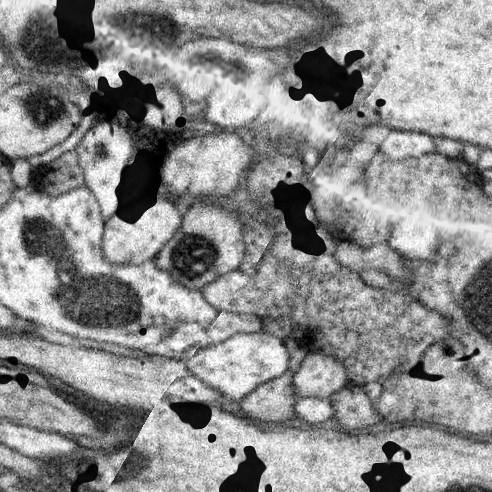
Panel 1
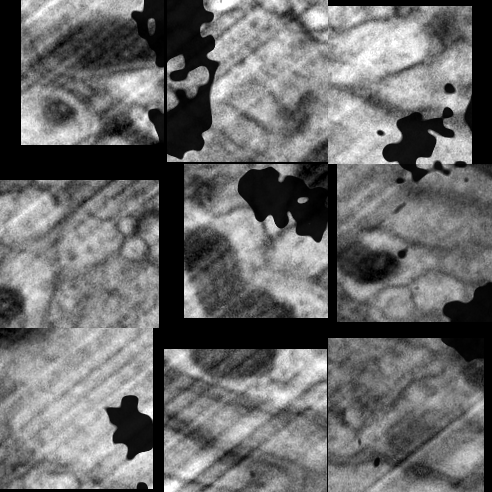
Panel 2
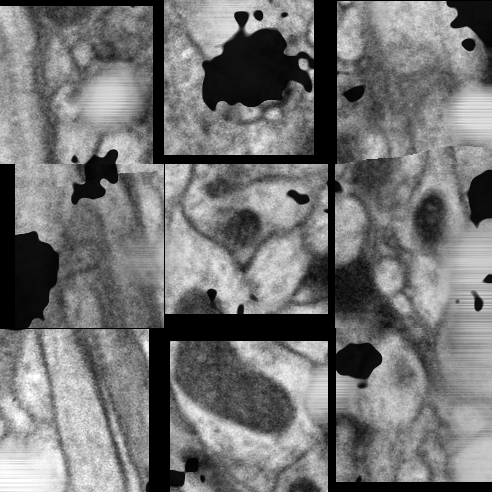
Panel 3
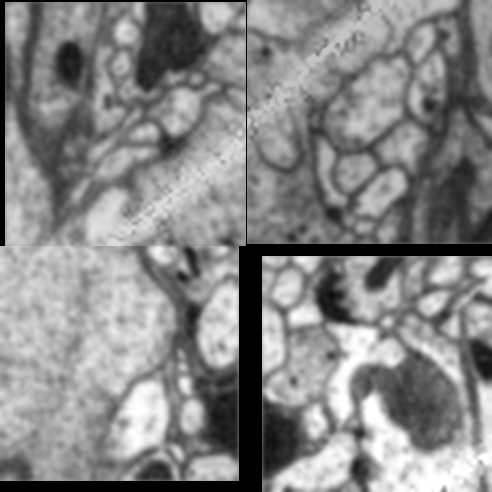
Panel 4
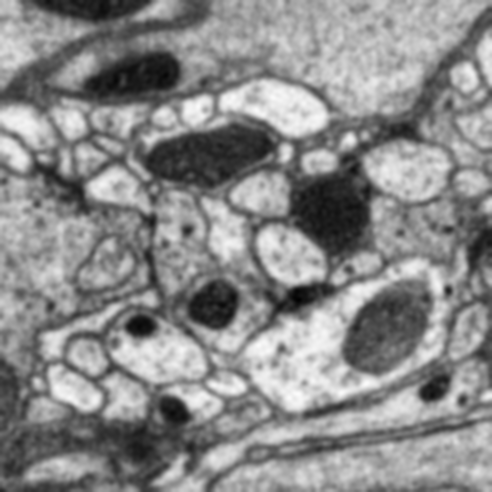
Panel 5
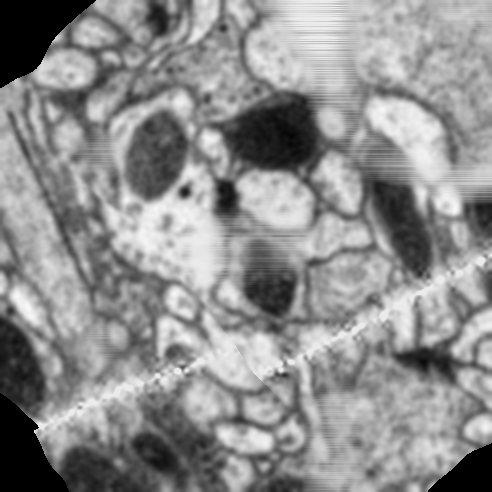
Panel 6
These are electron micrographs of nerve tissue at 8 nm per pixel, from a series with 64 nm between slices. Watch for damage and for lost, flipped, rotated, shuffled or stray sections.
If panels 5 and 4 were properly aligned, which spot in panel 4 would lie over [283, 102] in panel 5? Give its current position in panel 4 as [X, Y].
[124, 429]

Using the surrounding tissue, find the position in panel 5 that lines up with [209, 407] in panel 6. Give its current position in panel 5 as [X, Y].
[113, 396]

